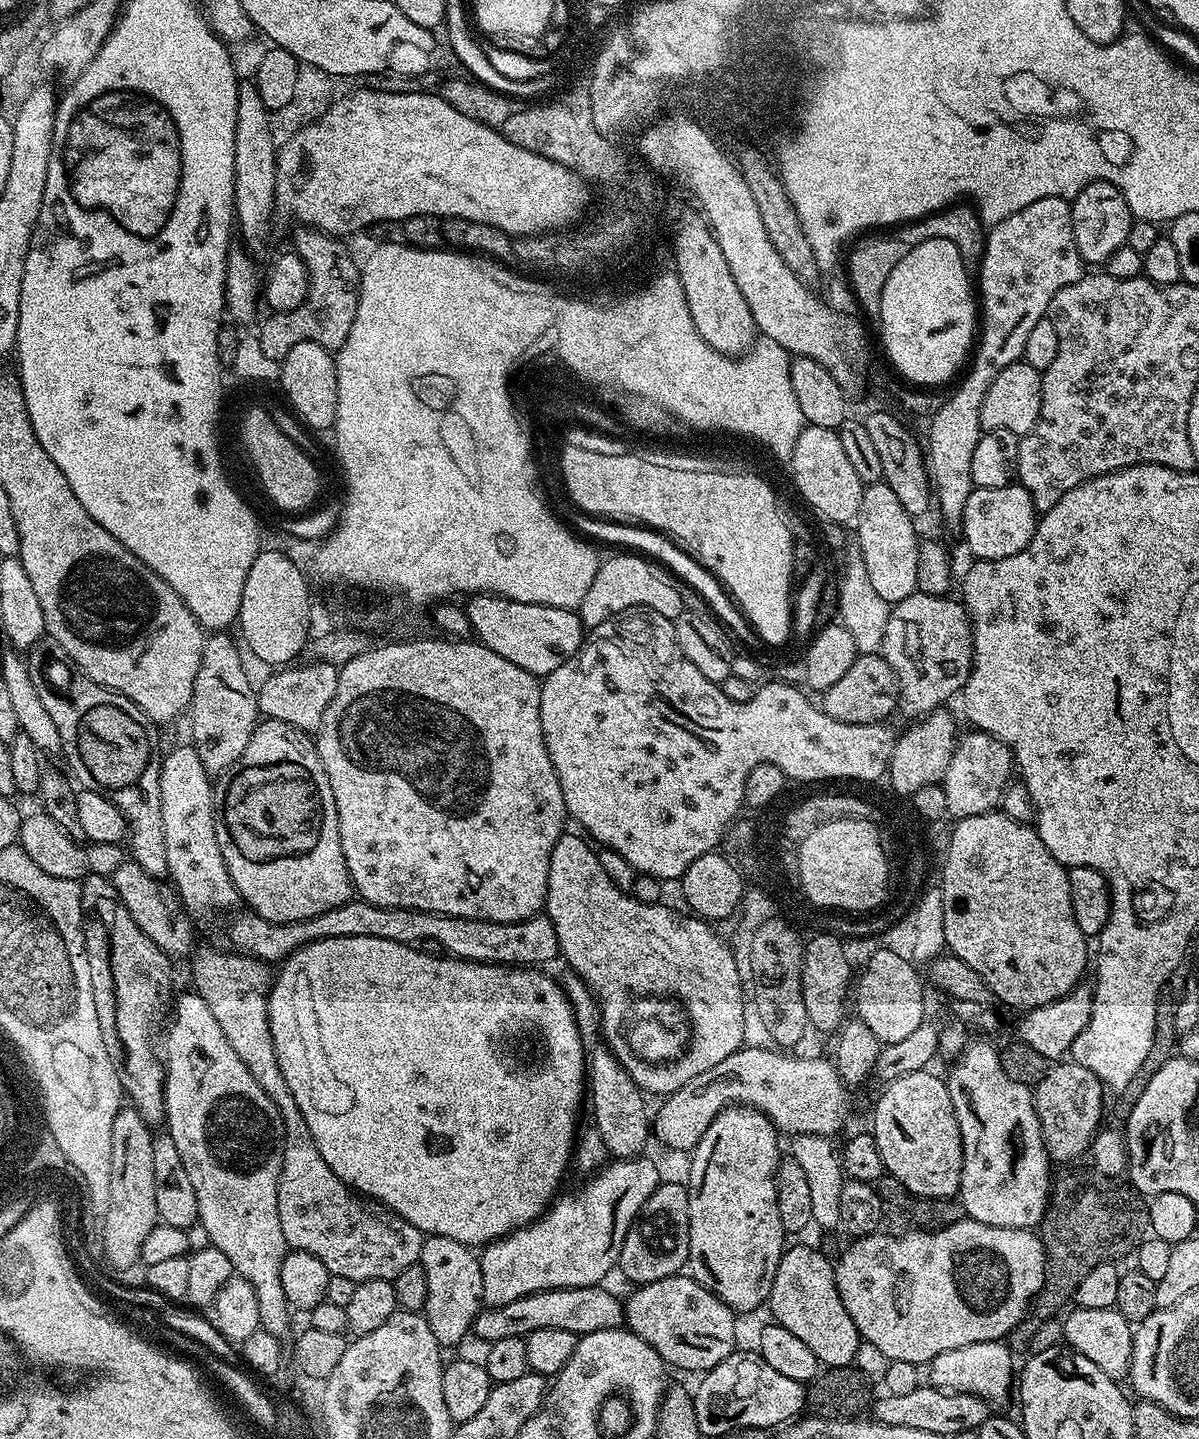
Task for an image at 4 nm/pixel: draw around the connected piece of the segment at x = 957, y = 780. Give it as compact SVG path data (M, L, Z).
M972 730L969 733L959 737L954 758L950 758L949 769L941 783L947 813L955 819L974 817L997 809L1008 786L1004 781L1004 778L1008 778L1006 772L1012 772L1008 768L1008 760L1012 757L1010 748L987 732Z

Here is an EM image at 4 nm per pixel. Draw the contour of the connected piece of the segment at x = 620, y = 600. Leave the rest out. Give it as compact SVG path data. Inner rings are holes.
M624 555L628 556L612 556L609 560L607 557L601 563L598 574L594 574L594 582L590 582L590 590L586 590L586 598L582 598L578 609L585 629L597 628L611 616L628 608L649 608L662 614L662 618L675 622L686 611L684 596L676 589L677 581L659 563L643 555Z

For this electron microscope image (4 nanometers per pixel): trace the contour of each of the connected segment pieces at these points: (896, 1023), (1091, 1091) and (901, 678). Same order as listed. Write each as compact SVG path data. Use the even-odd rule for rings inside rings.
M877 947L859 973L854 984L855 1015L870 1028L881 1045L902 1042L902 1038L914 1034L920 1024L925 1023L925 981L916 973L916 968L904 956L892 948ZM861 975L861 976L860 976ZM860 980L860 981L859 981Z
M1056 1062L1049 1068L1052 1069L1037 1084L1034 1084L1032 1094L1032 1101L1038 1114L1038 1122L1042 1130L1044 1145L1049 1157L1053 1161L1076 1160L1083 1152L1085 1155L1089 1151L1092 1140L1102 1128L1100 1119L1104 1116L1104 1096L1106 1097L1106 1089L1104 1083L1093 1072L1086 1070L1086 1066L1078 1066L1071 1062Z
M913 592L912 595L902 598L897 604L891 605L892 613L886 622L886 634L880 643L879 655L883 656L886 663L894 670L896 680L900 683L900 699L898 701L899 711L905 712L906 715L912 716L908 718L919 718L929 712L937 711L952 695L959 693L963 689L964 684L968 681L968 675L972 669L972 618L968 615L967 608L959 599L952 600L948 596L931 596L925 592Z

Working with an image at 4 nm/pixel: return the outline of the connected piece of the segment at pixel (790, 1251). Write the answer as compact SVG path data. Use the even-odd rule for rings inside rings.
M796 1244L785 1247L780 1255L778 1270L774 1274L774 1282L770 1286L770 1294L766 1301L767 1307L772 1307L771 1319L782 1325L790 1334L795 1334L801 1342L810 1346L814 1358L825 1369L847 1368L858 1354L858 1346L862 1343L860 1331L854 1326L850 1314L846 1314L846 1306L842 1306L842 1298L836 1289L836 1277L833 1261L827 1260L816 1248L808 1244Z

